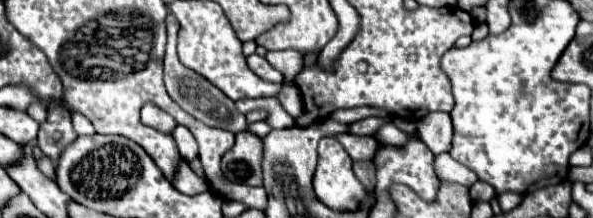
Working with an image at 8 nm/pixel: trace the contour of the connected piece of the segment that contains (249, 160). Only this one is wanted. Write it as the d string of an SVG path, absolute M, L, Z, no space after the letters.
M241 132L236 134L233 148L223 156L221 169L231 182L263 186L261 160L263 160L261 138L251 132Z

